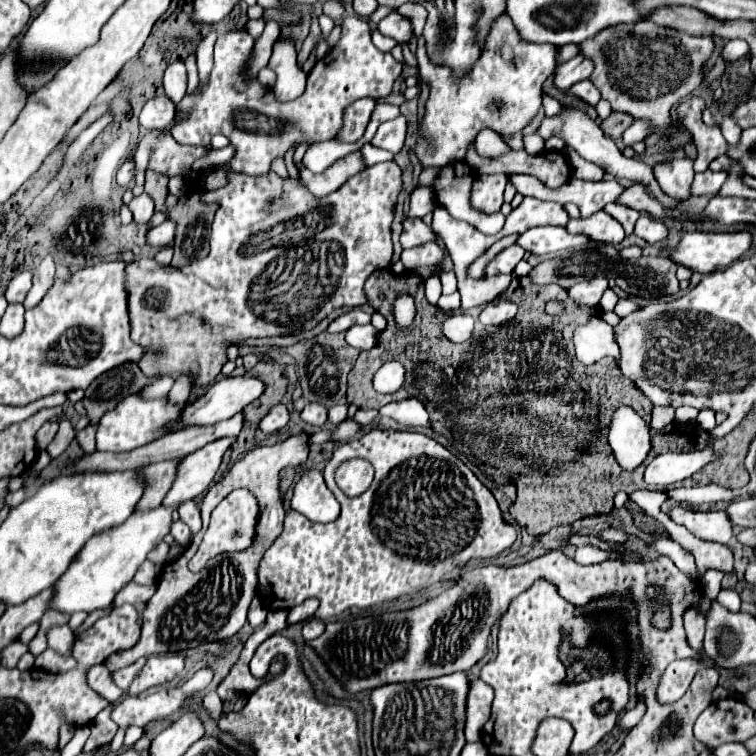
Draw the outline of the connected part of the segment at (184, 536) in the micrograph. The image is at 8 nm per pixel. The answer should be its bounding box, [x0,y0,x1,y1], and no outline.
[171,521,191,545]

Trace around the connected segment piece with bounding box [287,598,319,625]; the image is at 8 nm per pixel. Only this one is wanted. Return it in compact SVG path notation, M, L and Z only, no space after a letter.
M310 598L305 603L289 609L289 615L287 615L287 625L293 625L293 623L299 623L299 621L305 621L309 617L313 617L313 613L317 611L319 607L319 600L316 598Z

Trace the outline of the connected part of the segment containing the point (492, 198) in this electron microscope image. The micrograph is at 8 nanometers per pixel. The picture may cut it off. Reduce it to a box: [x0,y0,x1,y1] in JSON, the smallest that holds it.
[471,175,507,213]

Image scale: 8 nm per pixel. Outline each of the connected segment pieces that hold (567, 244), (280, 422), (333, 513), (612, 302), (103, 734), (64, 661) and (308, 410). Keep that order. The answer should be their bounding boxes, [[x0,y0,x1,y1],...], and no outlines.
[[517,225,589,255],[259,403,289,435],[291,471,339,523],[599,289,619,313],[85,705,117,751],[35,649,77,673],[301,403,327,427]]

